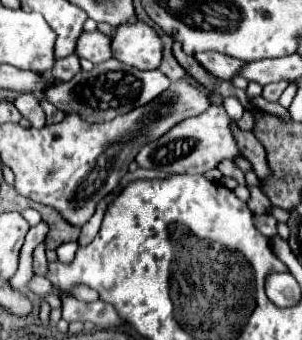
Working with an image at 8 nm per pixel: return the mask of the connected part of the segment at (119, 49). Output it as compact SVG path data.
M143 21L119 25L111 37L113 59L135 69L157 69L161 61L161 39Z

